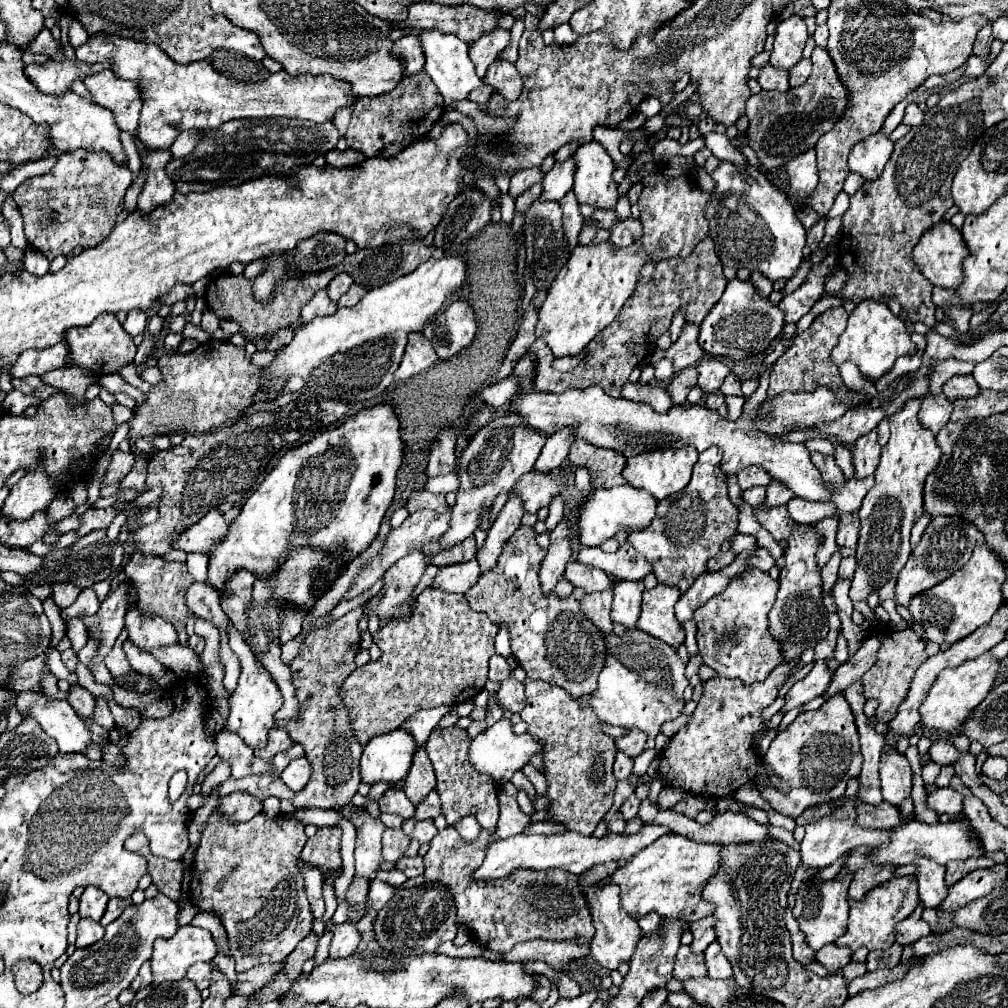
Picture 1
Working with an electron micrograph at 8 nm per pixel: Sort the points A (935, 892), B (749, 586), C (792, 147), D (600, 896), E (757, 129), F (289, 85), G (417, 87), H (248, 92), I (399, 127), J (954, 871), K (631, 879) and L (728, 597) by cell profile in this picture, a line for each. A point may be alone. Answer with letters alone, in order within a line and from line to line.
A
B L
C E
D
F H
G I
J
K

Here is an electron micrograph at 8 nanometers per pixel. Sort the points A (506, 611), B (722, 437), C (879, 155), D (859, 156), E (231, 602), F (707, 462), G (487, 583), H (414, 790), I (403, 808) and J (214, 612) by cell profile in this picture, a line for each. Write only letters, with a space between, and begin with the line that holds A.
A G
B
C D
E
F
H
I
J

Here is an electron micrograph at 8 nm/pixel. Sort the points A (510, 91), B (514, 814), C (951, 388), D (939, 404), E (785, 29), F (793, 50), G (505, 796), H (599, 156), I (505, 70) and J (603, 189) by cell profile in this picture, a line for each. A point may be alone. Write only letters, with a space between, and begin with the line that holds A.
A I
B G
C
D
E F
H J

